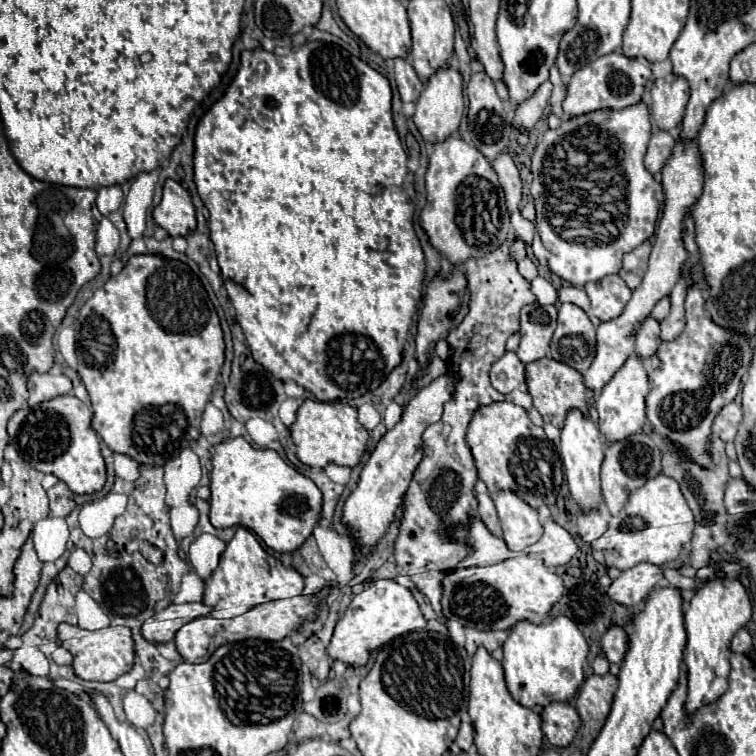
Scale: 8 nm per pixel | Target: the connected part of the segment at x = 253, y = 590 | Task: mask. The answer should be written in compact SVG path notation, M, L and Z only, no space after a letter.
M240 527L220 555L216 571L212 571L204 585L204 603L212 607L210 615L216 619L230 619L260 603L300 595L304 589L304 579L296 569L286 569L281 561L262 549L258 539L248 529Z

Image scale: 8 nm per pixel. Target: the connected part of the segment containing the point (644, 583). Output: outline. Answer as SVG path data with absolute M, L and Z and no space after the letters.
M638 563L628 571L622 571L618 579L612 581L608 587L607 595L620 605L638 605L648 597L648 593L656 587L662 579L662 569L652 563Z

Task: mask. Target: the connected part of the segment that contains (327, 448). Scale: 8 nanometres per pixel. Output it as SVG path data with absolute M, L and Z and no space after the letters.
M306 399L300 405L296 421L290 427L290 437L296 445L298 459L310 467L322 469L330 463L342 467L356 467L370 439L366 427L358 421L358 411L354 407L342 403L322 403L314 399Z

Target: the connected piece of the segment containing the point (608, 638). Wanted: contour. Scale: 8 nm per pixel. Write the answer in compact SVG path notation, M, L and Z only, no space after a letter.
M610 625L602 637L602 651L610 663L620 665L628 651L628 631L622 625Z

